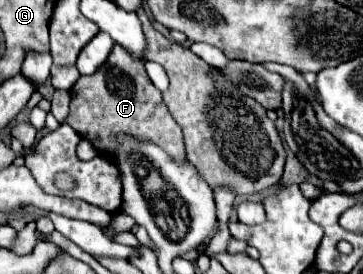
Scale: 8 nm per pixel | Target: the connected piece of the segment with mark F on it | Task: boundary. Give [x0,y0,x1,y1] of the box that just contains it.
[65,43,185,159]

